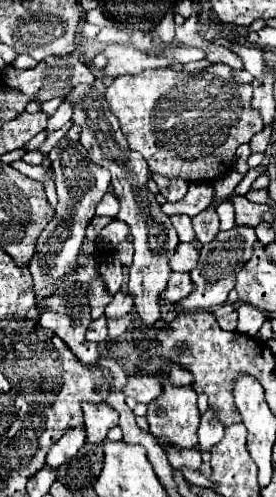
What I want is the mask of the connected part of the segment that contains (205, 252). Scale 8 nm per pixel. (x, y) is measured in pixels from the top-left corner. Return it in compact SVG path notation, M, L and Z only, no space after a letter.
M234 227L230 231L220 231L216 239L200 249L198 267L190 271L194 291L178 303L182 311L198 311L198 309L210 309L216 305L224 305L228 299L228 293L234 289L236 275L244 267L244 263L252 257L252 243L256 241L256 233L252 227Z

